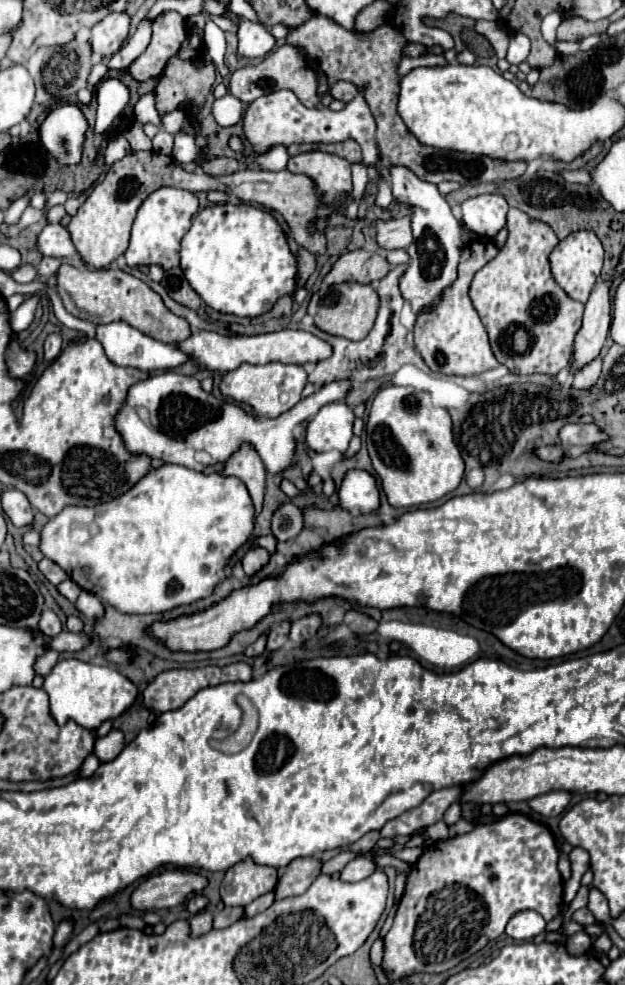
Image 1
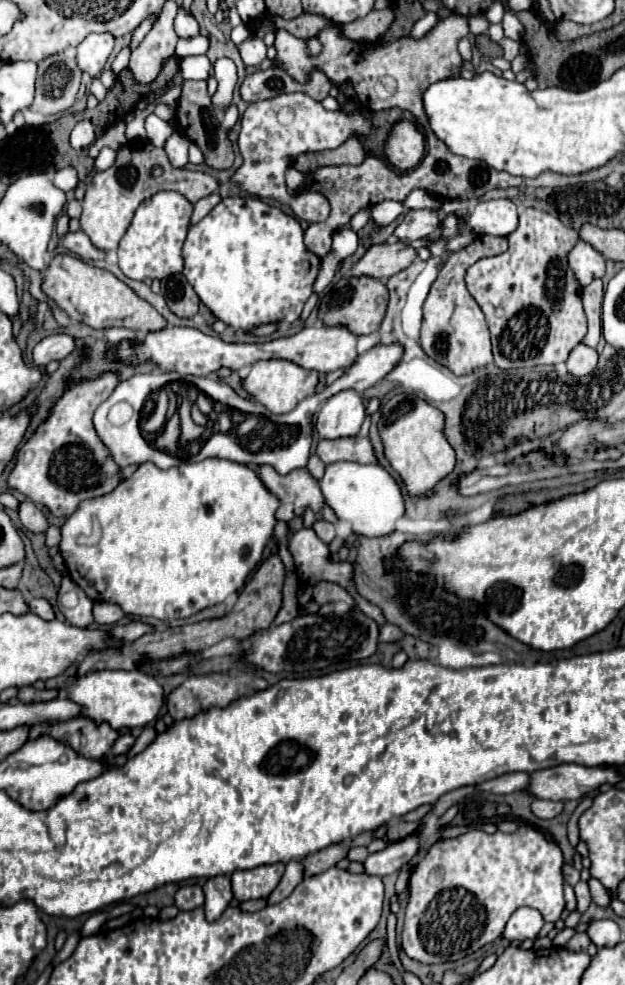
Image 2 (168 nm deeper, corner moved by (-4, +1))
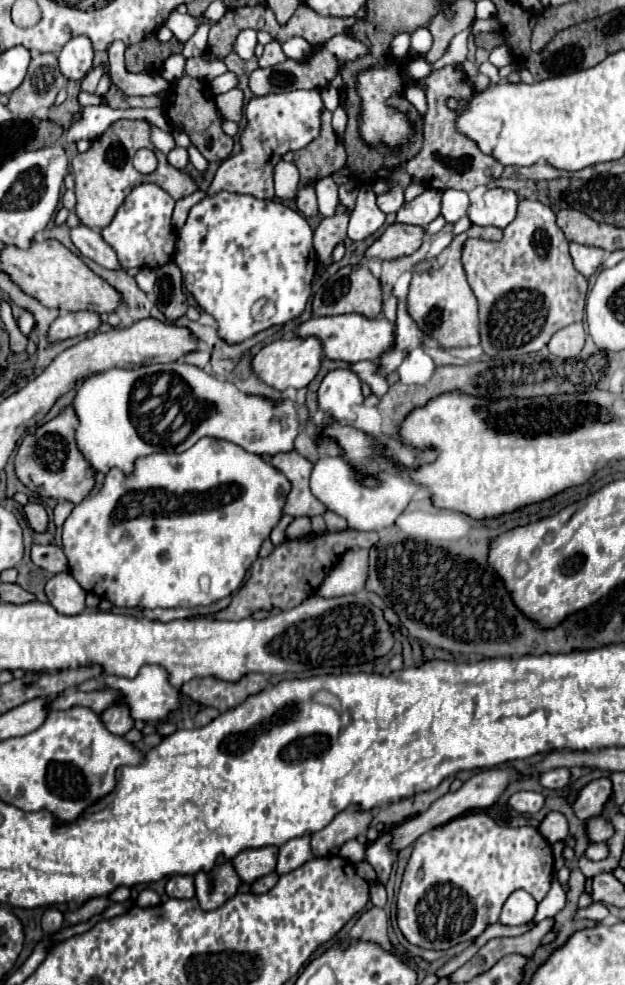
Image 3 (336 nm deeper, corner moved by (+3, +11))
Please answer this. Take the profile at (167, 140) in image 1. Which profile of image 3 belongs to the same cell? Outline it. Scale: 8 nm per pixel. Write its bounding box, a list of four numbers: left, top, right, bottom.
[168,147,190,169]

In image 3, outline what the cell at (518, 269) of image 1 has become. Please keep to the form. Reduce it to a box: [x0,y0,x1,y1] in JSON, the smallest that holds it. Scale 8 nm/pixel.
[462,199,588,357]

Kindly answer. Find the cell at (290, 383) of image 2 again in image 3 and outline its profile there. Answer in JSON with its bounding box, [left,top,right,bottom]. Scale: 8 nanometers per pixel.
[252,337,322,391]

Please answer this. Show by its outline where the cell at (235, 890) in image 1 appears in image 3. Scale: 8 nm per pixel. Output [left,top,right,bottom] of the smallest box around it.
[232,847,276,883]

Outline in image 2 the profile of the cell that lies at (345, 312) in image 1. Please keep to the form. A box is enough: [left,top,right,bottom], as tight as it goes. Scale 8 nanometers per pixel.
[319,277,387,335]

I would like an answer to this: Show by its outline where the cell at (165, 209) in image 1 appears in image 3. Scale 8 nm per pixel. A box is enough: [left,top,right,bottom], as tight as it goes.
[100,183,176,269]

